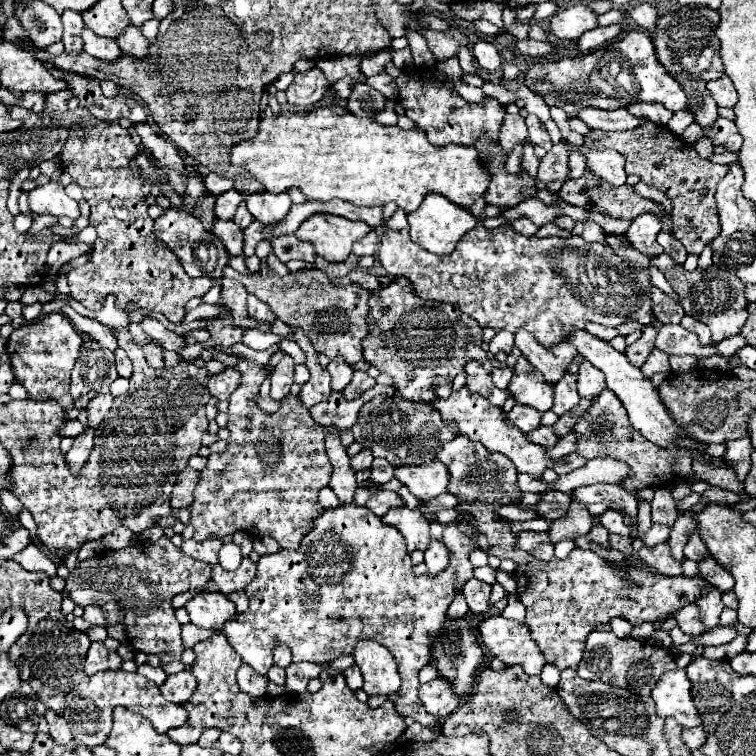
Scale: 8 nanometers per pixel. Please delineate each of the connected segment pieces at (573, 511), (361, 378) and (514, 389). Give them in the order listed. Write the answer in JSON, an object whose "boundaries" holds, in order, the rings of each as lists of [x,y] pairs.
{"boundaries":[[[[571,501],[571,509],[567,513],[567,521],[563,521],[565,525],[551,525],[549,527],[549,535],[551,535],[551,541],[557,543],[559,539],[563,537],[581,537],[581,535],[587,535],[593,527],[593,521],[591,521],[591,513],[587,511],[587,505],[579,503],[579,501]]],[[[355,371],[353,373],[353,381],[347,385],[347,389],[343,391],[343,399],[351,401],[351,399],[359,399],[367,389],[371,389],[375,385],[375,379],[369,377],[365,371]]],[[[523,357],[517,359],[515,375],[507,389],[521,405],[531,405],[541,411],[549,411],[553,407],[553,387],[547,385]]]]}

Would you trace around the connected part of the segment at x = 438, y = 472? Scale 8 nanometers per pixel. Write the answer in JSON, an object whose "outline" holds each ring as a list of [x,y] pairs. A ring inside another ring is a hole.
{"outline":[[[439,461],[423,465],[403,465],[395,469],[395,479],[399,479],[419,501],[427,501],[447,491],[449,471]]]}

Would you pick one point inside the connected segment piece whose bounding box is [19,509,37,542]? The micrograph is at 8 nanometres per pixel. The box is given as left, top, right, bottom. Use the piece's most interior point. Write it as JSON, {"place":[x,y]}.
{"place":[25,519]}

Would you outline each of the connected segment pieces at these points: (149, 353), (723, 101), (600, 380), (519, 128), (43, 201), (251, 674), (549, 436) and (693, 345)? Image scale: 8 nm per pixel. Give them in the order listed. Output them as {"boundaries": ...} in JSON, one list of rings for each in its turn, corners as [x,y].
{"boundaries":[[[[153,343],[145,345],[145,357],[147,357],[147,363],[149,363],[151,367],[155,367],[155,369],[159,369],[159,367],[165,365],[165,361],[163,361],[163,349],[159,349],[159,347],[153,345]]],[[[723,75],[719,81],[707,83],[707,91],[715,99],[717,107],[735,107],[737,93],[735,93],[735,87],[731,85],[727,75]]],[[[589,361],[581,363],[577,383],[579,383],[579,395],[589,401],[595,401],[597,395],[607,387],[603,373],[599,369],[595,369]]],[[[507,113],[505,121],[503,121],[501,135],[499,135],[501,147],[509,153],[517,141],[525,141],[525,139],[527,139],[525,119],[523,119],[521,115],[511,115],[511,113]]],[[[49,181],[47,185],[39,185],[29,193],[29,209],[33,213],[51,213],[55,217],[79,217],[77,201],[67,197],[61,183]]],[[[241,665],[237,671],[237,683],[241,687],[243,693],[259,699],[259,697],[267,697],[267,683],[269,679],[265,675],[255,673],[249,665]]],[[[539,427],[539,429],[535,429],[535,431],[531,431],[531,433],[527,433],[527,437],[533,441],[533,443],[539,443],[539,445],[543,445],[543,447],[555,447],[557,445],[557,441],[559,441],[559,437],[555,435],[555,431],[551,429],[551,427]]],[[[661,325],[655,339],[655,347],[667,355],[693,355],[693,357],[711,357],[717,355],[715,345],[701,345],[695,333],[683,329],[681,325]]]]}

